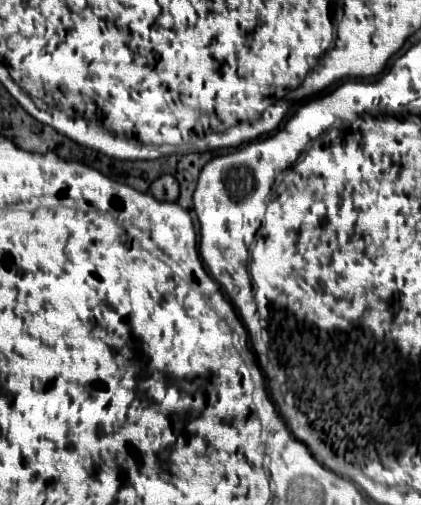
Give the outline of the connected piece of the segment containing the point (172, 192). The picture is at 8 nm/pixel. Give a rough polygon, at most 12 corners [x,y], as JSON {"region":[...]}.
{"region":[[174,176],[152,182],[150,194],[156,200],[176,202],[178,182]]}

